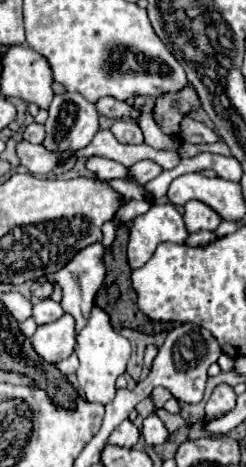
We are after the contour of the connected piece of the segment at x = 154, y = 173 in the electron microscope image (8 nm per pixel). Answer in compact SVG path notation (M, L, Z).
M144 159L144 161L138 161L138 163L134 163L132 167L128 167L128 171L132 171L132 181L136 181L136 183L140 183L140 185L146 185L146 183L152 181L154 177L158 177L164 169L162 169L158 163Z

